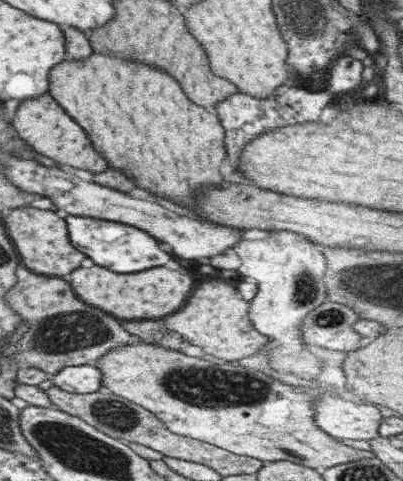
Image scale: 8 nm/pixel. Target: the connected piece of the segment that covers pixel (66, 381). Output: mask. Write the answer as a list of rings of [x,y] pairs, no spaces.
[[[91,363],[64,367],[50,377],[54,386],[70,393],[87,394],[104,390],[101,385],[102,373]]]

